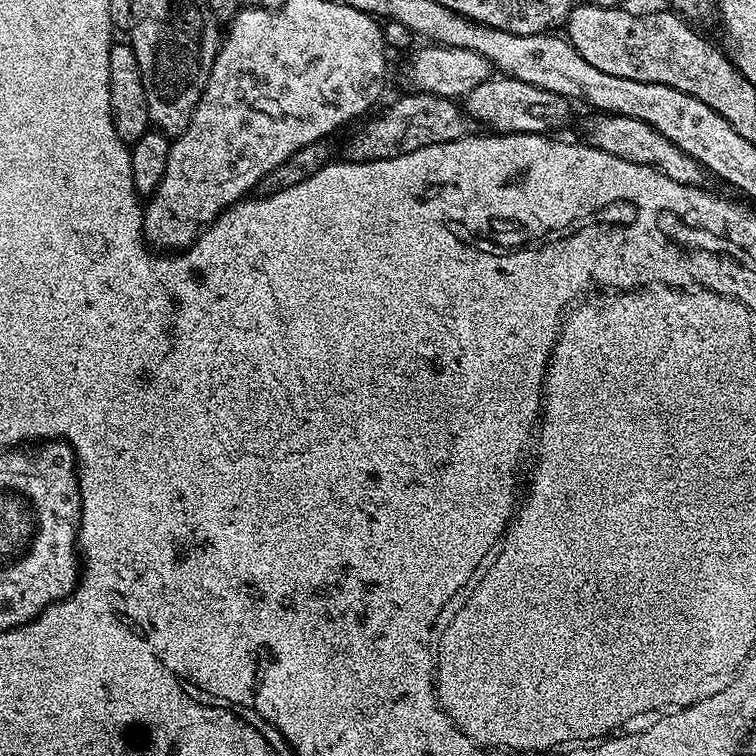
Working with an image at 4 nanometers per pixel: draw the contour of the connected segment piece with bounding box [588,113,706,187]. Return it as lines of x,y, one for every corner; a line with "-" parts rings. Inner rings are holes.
614,113
600,114
590,128
589,143
603,153
610,153
619,160
636,164
649,164
659,172
664,172
672,181
684,187
697,187
706,177
703,167
691,156
678,149
671,140
643,120
624,117

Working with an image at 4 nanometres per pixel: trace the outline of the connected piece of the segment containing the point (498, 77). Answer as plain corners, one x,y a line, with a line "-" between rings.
496,74
492,79
474,86
470,92
463,97
462,108
465,113
474,121
480,124
493,124
497,133
505,132
538,132
541,134
555,133
555,128
560,128
572,116
573,101
564,96
552,93
550,90
540,89
538,86
530,85
529,82
522,82
513,79
510,75

